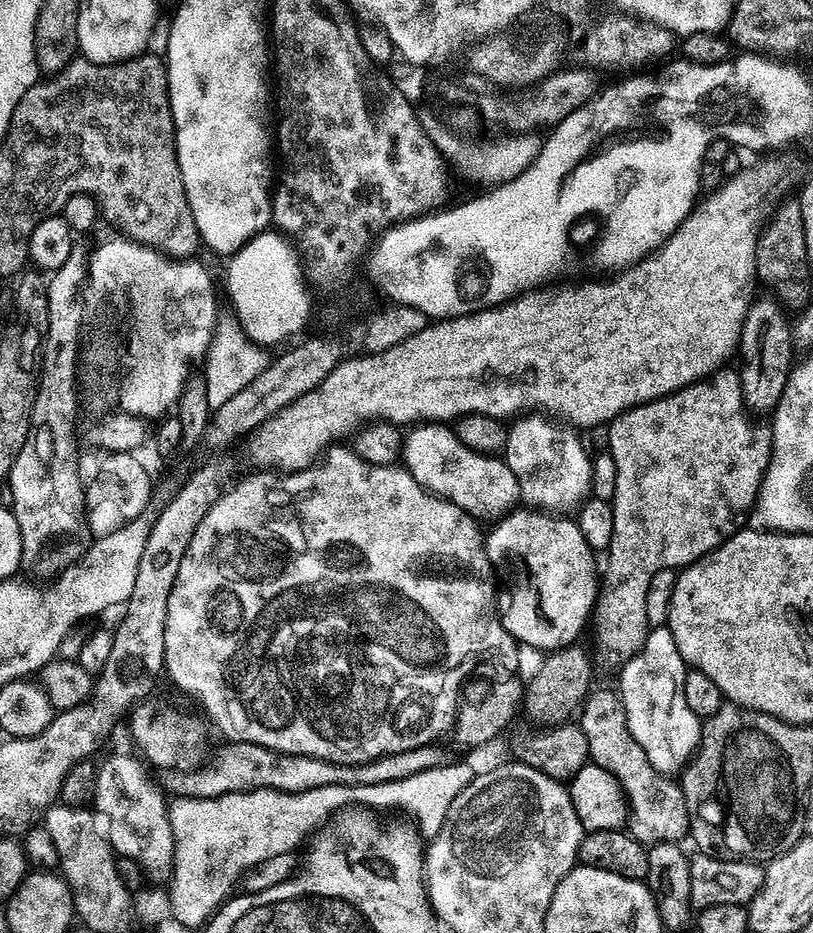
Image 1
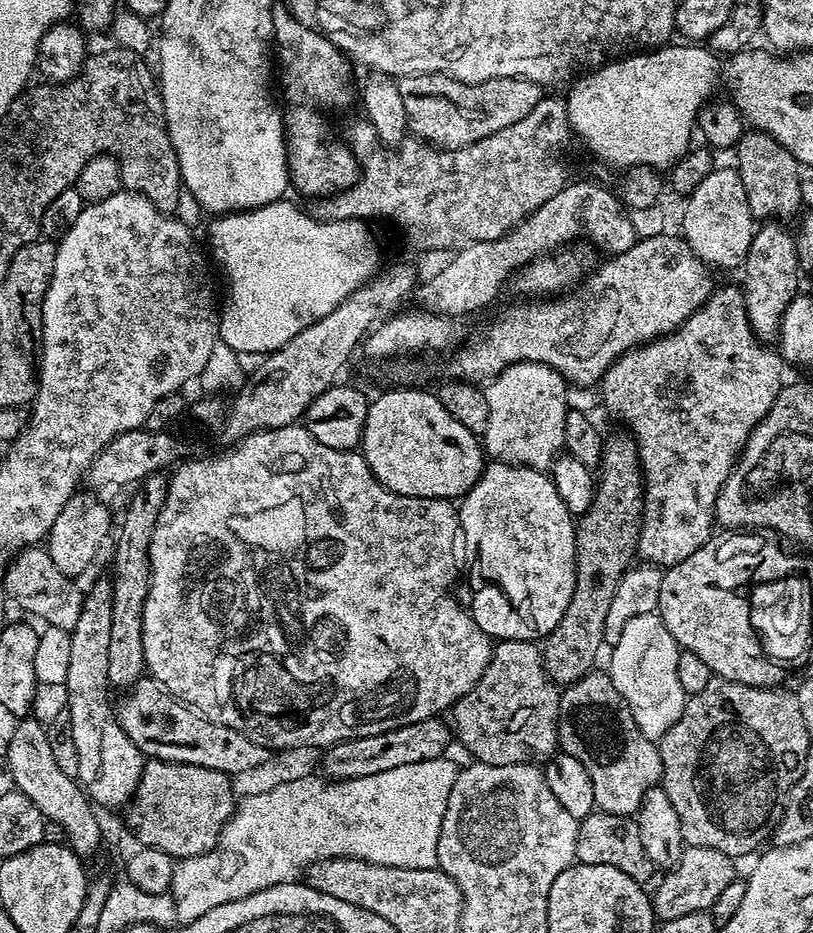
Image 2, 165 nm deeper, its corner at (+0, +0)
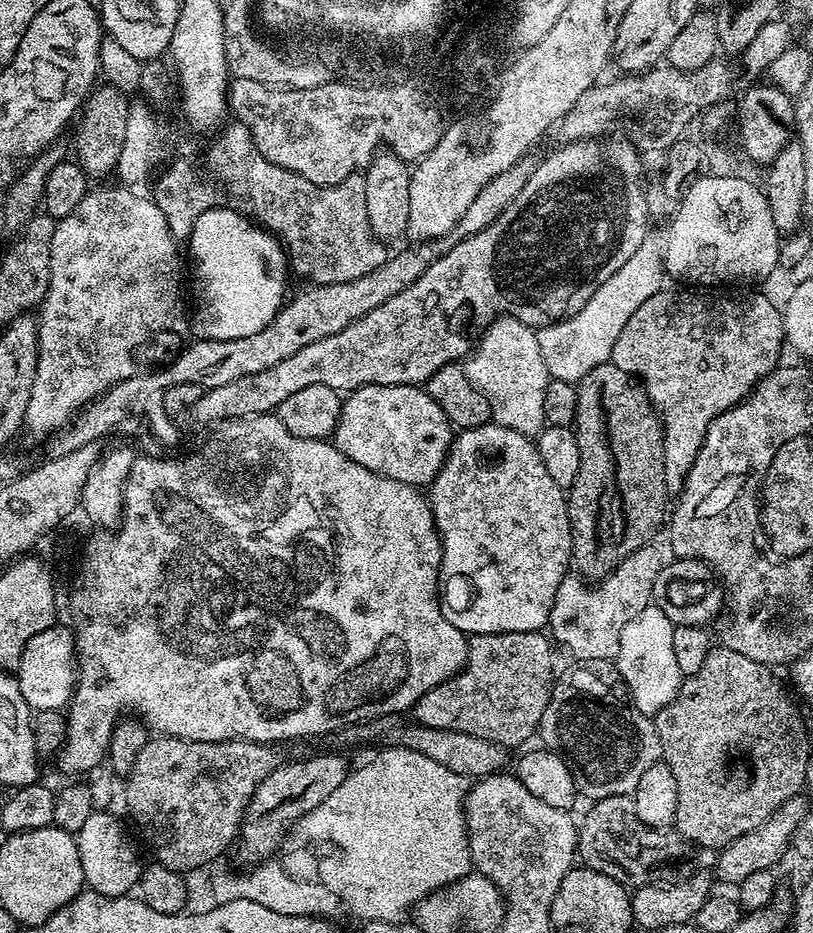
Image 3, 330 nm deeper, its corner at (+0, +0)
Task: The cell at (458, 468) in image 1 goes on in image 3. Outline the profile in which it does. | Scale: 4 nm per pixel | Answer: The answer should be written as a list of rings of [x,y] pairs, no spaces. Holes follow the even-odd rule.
[[[367,385],[352,392],[340,405],[334,433],[335,446],[346,454],[346,458],[358,462],[358,466],[366,466],[366,470],[413,486],[431,485],[442,470],[453,439],[454,425],[446,418],[442,406],[430,398],[427,390],[417,385]]]

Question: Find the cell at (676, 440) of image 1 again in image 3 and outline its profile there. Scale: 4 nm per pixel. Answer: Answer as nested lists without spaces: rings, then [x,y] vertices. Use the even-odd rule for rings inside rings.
[[[661,290],[655,292],[634,314],[630,317],[630,322],[622,326],[622,334],[618,334],[618,342],[614,342],[612,359],[610,363],[618,366],[618,370],[626,370],[626,374],[636,377],[643,384],[650,402],[660,413],[660,418],[664,426],[664,473],[666,474],[665,489],[669,493],[676,494],[683,489],[684,477],[687,476],[692,464],[698,458],[698,452],[704,441],[704,435],[709,426],[716,418],[721,416],[726,410],[730,410],[736,404],[743,404],[754,389],[763,381],[765,376],[776,371],[781,363],[780,351],[785,351],[786,341],[784,338],[784,317],[778,304],[775,304],[768,296],[763,296],[760,292],[748,292],[745,296],[723,296],[720,290],[696,290],[700,292],[667,292]]]

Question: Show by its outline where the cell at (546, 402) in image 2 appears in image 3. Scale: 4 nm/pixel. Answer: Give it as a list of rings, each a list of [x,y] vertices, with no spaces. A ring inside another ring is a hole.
[[[501,315],[491,321],[481,332],[484,333],[481,336],[479,333],[474,351],[463,361],[470,382],[474,382],[476,389],[490,402],[492,420],[495,423],[502,425],[503,428],[512,428],[529,438],[539,436],[541,430],[546,427],[544,403],[546,402],[546,386],[550,377],[546,370],[546,362],[538,350],[536,332],[528,325],[506,315]]]

